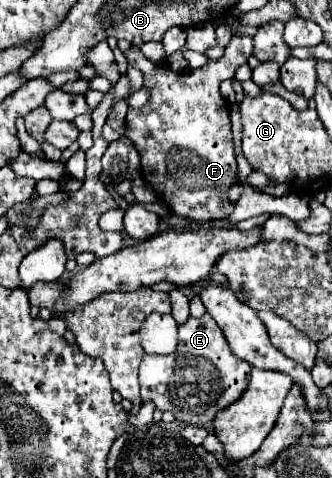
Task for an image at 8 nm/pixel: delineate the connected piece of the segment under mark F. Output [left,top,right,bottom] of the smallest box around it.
[125,36,253,222]

